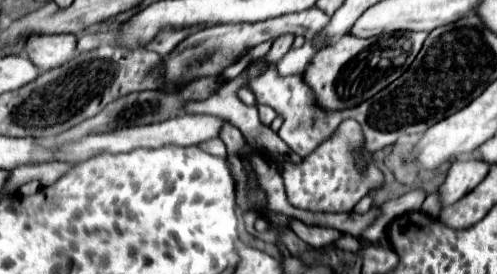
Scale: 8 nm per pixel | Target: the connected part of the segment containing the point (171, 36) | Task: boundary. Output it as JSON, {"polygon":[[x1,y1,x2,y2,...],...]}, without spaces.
{"polygon":[[184,29,184,31,166,31,166,33,162,33,156,41,152,41,150,43,150,51,156,51,160,57,162,55,166,55,166,53,170,53,170,49,174,49,174,45,178,45,178,41,182,41,182,37,186,37,188,35,188,31]]}

